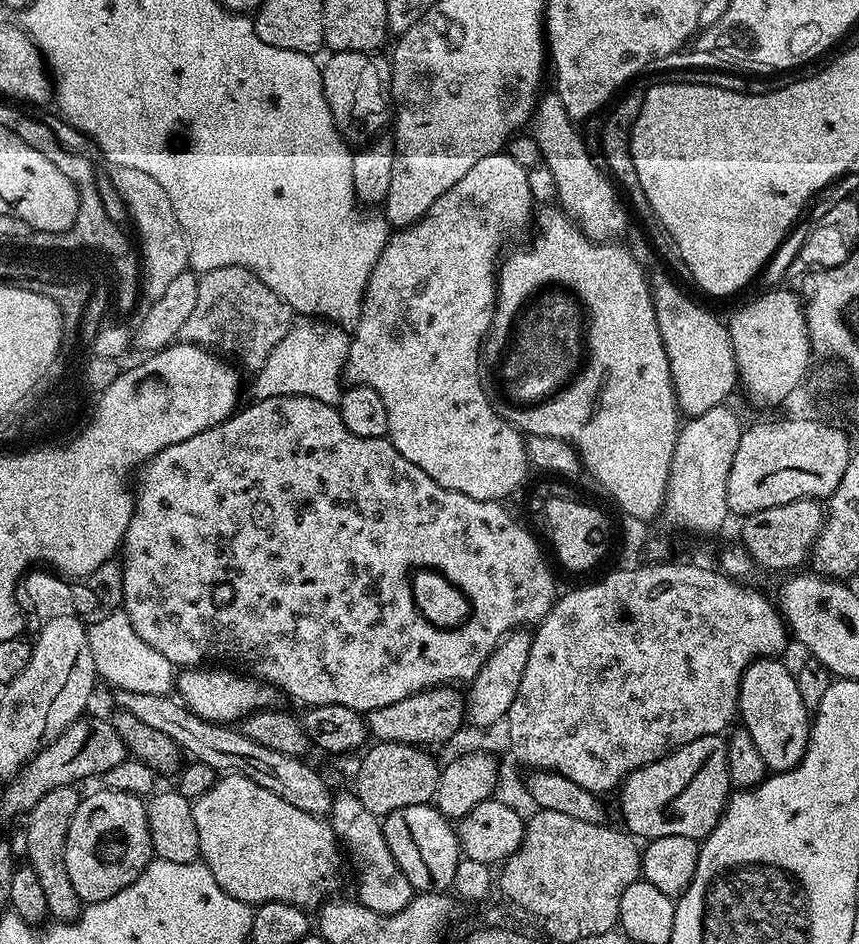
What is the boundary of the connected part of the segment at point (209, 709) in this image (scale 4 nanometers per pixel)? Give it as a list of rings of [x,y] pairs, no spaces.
[[[197,666],[181,671],[175,677],[175,691],[181,692],[179,695],[188,707],[202,719],[213,720],[216,724],[231,725],[243,720],[252,712],[260,712],[277,703],[278,692],[271,684],[265,684],[263,680],[248,674],[239,676],[236,672],[227,672],[224,668],[216,667],[220,666]]]

